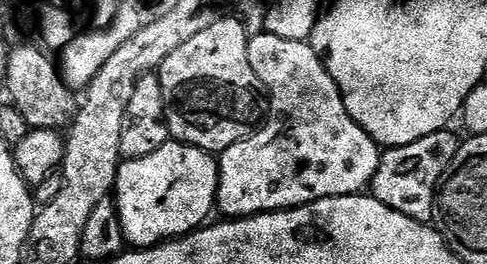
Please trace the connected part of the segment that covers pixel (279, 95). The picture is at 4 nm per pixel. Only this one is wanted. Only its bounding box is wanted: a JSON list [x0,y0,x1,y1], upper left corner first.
[217,32,381,218]

